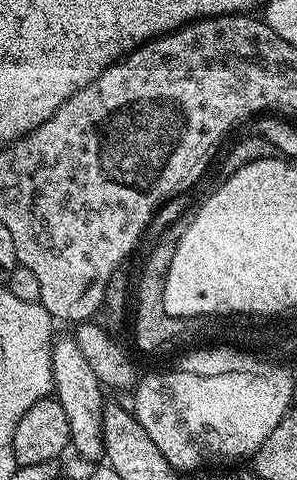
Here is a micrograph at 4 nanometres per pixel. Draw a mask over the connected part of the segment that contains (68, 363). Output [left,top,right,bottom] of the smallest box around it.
[51,337,104,459]

